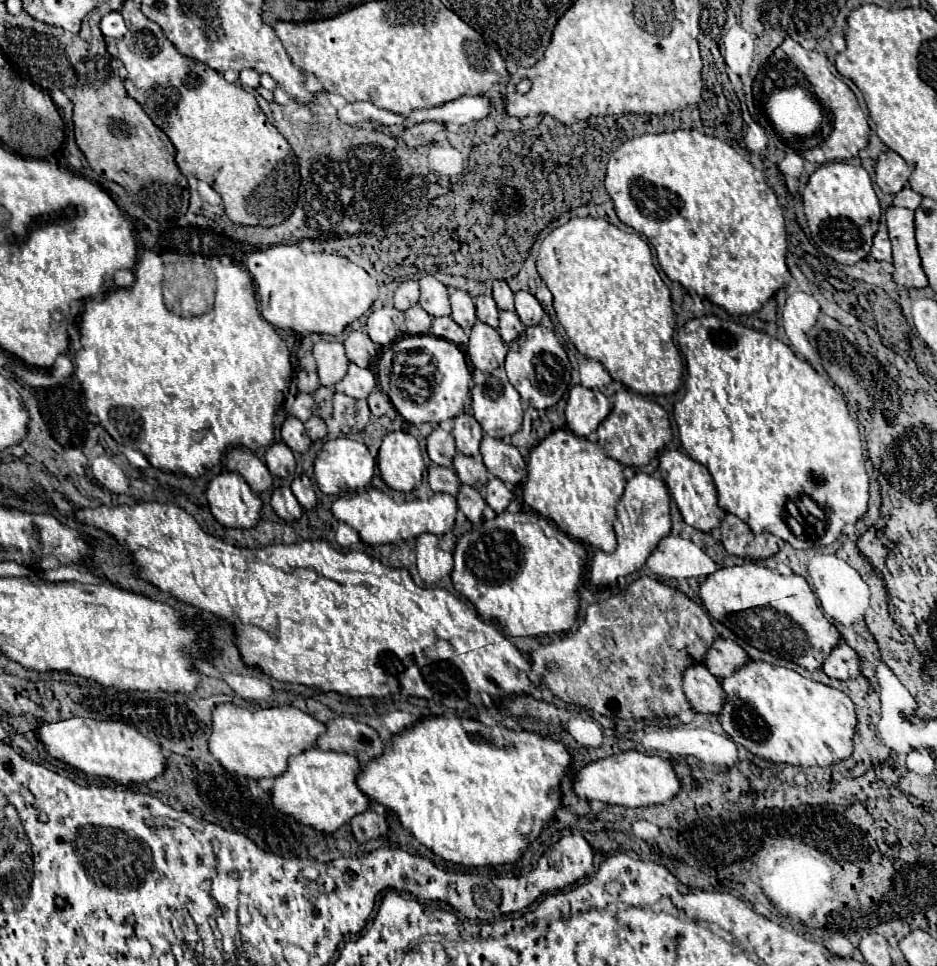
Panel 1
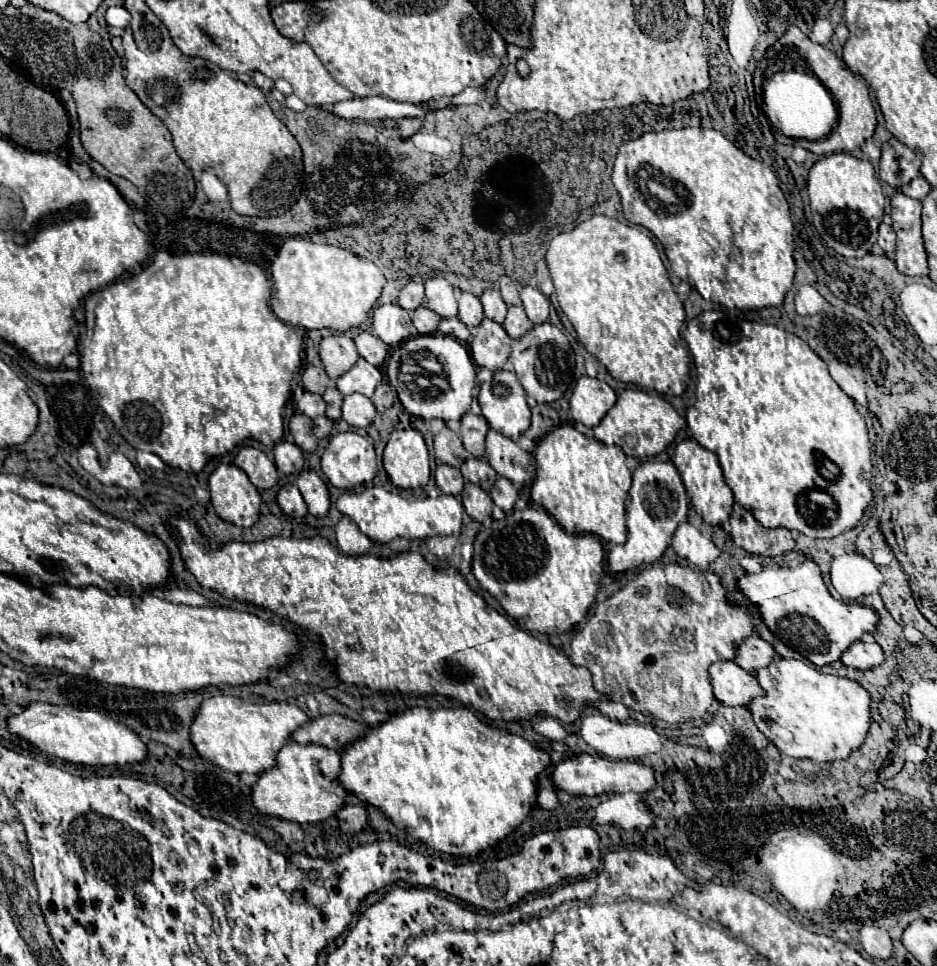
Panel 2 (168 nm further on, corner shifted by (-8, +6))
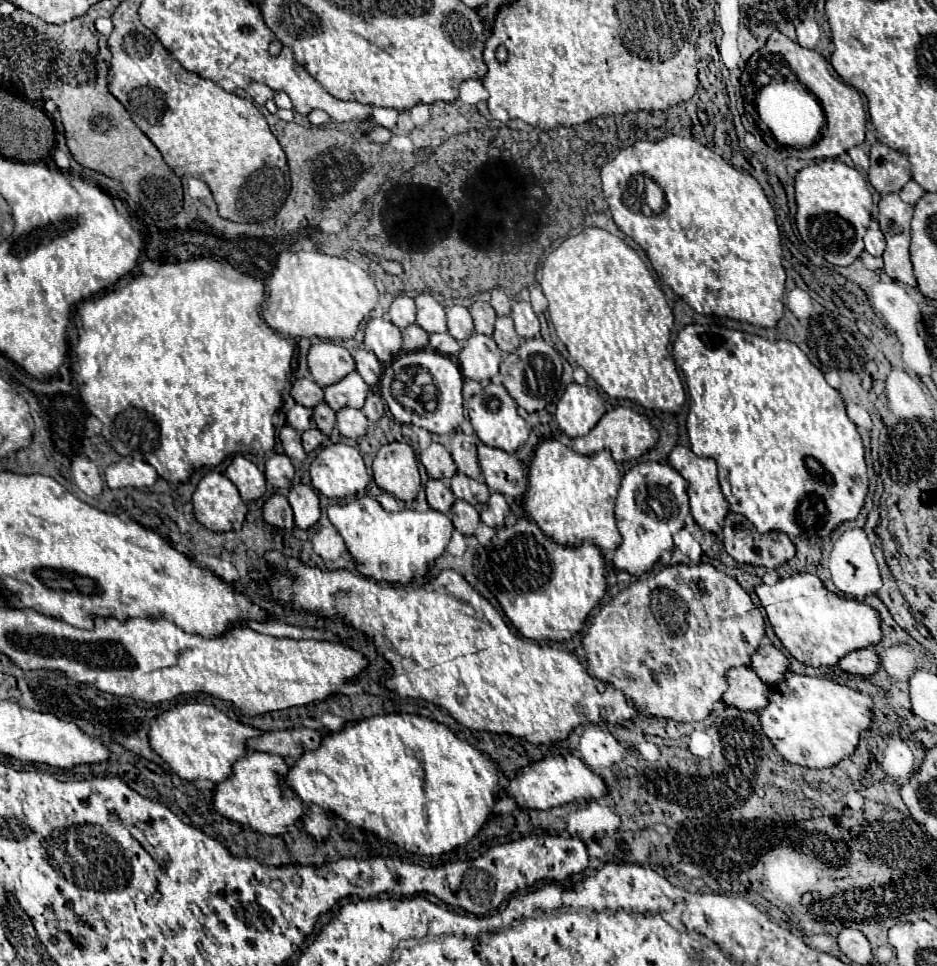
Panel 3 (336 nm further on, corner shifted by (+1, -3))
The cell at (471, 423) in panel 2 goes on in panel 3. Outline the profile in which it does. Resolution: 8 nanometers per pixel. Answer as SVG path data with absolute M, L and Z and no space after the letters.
M453 432L449 438L449 450L451 456L457 464L457 470L471 476L479 478L481 470L477 464L477 436L475 434L463 434L463 432Z

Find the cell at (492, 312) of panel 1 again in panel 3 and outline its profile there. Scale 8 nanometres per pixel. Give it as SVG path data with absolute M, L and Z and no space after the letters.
M477 300L477 302L473 302L473 306L469 310L471 310L473 322L475 322L475 332L485 334L485 336L491 336L493 334L495 320L497 320L497 314L495 314L493 306L489 302Z

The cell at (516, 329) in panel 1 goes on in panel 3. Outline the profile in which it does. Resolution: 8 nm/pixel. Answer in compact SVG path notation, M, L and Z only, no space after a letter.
M501 316L497 318L495 322L495 332L493 332L493 340L497 342L497 346L503 350L503 352L515 352L521 344L521 338L519 334L515 332L515 326L513 326L513 320L511 316Z

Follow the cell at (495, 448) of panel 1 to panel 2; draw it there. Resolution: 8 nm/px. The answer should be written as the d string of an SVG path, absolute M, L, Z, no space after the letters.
M490 431L486 435L486 457L488 463L496 469L500 477L510 479L512 483L530 483L536 475L534 457L520 449L512 439Z

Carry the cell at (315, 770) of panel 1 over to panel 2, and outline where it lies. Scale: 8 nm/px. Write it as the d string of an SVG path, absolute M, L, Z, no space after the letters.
M288 741L276 753L276 765L260 773L252 787L252 801L264 815L282 817L296 823L318 823L334 815L344 805L346 791L338 783L340 755L334 749L322 745L300 745Z

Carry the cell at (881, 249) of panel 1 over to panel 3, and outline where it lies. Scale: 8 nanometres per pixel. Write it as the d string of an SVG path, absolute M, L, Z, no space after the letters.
M869 228L865 234L865 250L873 256L881 256L885 252L885 238L881 234L881 230L873 230Z

